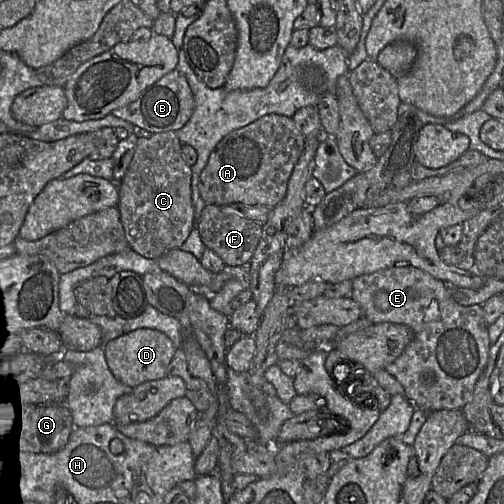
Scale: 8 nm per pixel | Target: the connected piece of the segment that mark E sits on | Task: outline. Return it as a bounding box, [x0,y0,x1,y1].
[351,266,490,412]

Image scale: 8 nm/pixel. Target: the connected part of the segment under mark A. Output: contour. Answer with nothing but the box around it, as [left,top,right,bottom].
[198,114,306,208]

